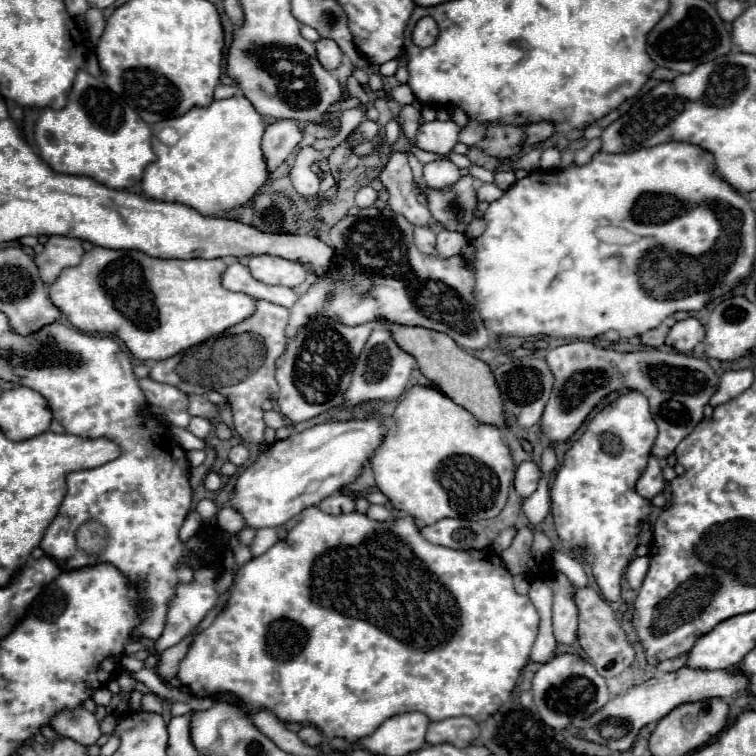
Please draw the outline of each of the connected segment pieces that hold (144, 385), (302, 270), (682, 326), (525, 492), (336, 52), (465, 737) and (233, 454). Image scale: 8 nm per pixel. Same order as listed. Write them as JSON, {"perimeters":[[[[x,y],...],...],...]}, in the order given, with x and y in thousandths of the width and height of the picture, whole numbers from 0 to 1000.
{"perimeters":[[[[198,500],[183,503],[183,511],[188,513],[188,519],[198,534],[212,537],[220,545],[228,563],[238,563],[238,566],[249,563],[249,558],[251,558],[249,521],[238,519],[238,513],[212,508],[212,505],[204,505]]],[[[357,336],[331,339],[328,357],[339,370],[349,376],[370,376],[381,381],[397,378],[407,362],[407,352],[368,341],[368,339],[357,339]]],[[[907,421],[889,431],[881,455],[894,460],[897,466],[913,466],[929,450],[931,450],[931,431],[921,421]]],[[[690,611],[683,619],[683,635],[680,635],[680,646],[688,656],[701,656],[709,643],[712,643],[712,632],[714,632],[714,616],[709,611]]],[[[423,50],[418,56],[418,69],[421,69],[421,79],[431,93],[442,93],[450,87],[452,82],[452,66],[447,63],[447,58],[442,53],[434,50]]],[[[590,950],[585,955],[569,955],[566,968],[563,968],[563,981],[566,984],[601,984],[606,989],[622,987],[630,976],[635,974],[635,960],[619,950]]],[[[317,587],[317,590],[310,590],[310,593],[304,595],[304,611],[307,611],[307,614],[323,616],[325,608],[328,608],[328,595],[325,595],[325,590]]]]}

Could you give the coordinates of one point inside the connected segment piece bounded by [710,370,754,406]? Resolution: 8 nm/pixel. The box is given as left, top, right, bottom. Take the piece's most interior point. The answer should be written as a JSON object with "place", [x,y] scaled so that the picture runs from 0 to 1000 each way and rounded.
{"place":[974,504]}

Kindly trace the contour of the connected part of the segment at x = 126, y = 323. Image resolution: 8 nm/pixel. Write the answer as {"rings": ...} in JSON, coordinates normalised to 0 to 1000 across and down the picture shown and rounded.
{"rings":[[[127,325],[111,336],[108,349],[101,354],[85,354],[77,370],[66,378],[66,397],[106,439],[148,442],[164,450],[180,474],[217,476],[333,418],[339,410],[339,397],[328,389],[312,389],[294,378],[294,362],[299,354],[302,341],[214,344],[185,331],[143,331]]]}

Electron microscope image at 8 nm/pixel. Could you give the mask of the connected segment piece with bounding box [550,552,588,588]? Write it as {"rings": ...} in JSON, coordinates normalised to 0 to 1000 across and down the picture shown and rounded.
{"rings":[[[733,730],[728,735],[728,749],[735,751],[735,757],[743,757],[762,778],[770,778],[770,770],[775,775],[778,762],[772,754],[772,746],[767,738],[759,738],[754,733],[743,733],[743,730]]]}

